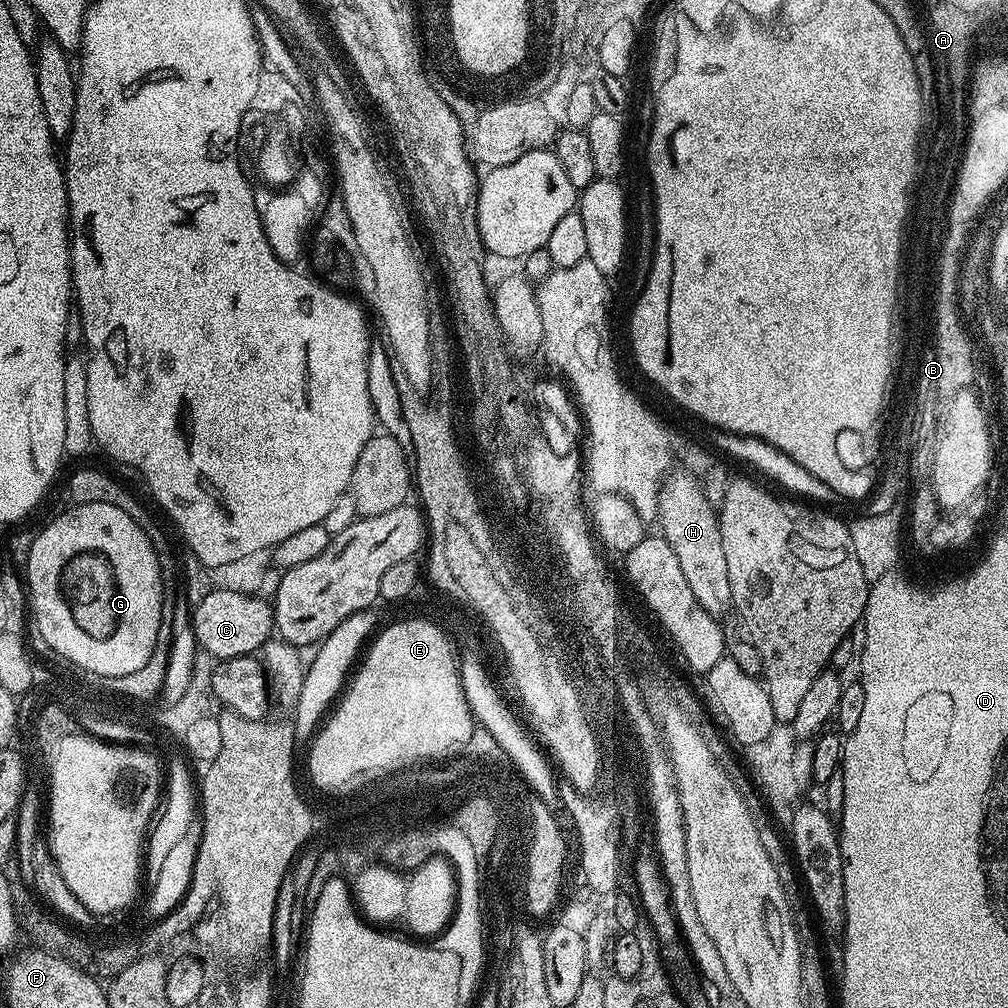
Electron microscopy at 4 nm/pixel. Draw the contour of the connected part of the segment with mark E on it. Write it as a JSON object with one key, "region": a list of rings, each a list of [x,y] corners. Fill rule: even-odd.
{"region":[[[428,618],[400,620],[378,636],[371,641],[372,649],[360,673],[351,677],[346,691],[339,697],[336,713],[327,717],[328,728],[319,729],[320,744],[312,748],[313,785],[342,782],[346,774],[355,774],[359,768],[382,766],[395,774],[429,762],[444,762],[459,757],[472,737],[474,717],[460,684],[457,653],[443,629]]]}

